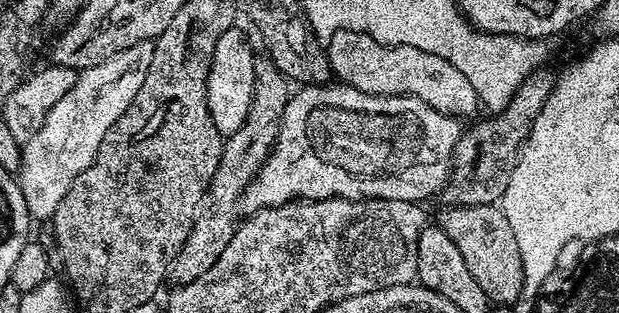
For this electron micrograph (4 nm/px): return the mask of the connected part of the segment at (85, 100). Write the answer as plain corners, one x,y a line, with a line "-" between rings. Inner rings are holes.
151,41
135,43
95,67
80,70
75,86
51,107
39,131
22,144
17,178
30,218
50,220
71,183
94,161
107,131
139,93
154,58
154,47

